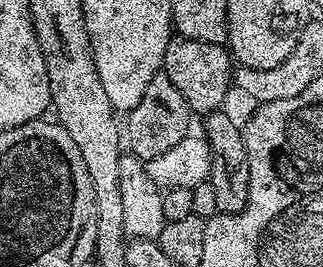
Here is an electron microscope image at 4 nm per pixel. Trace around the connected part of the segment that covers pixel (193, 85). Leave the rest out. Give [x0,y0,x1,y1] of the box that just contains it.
[162,38,234,114]

